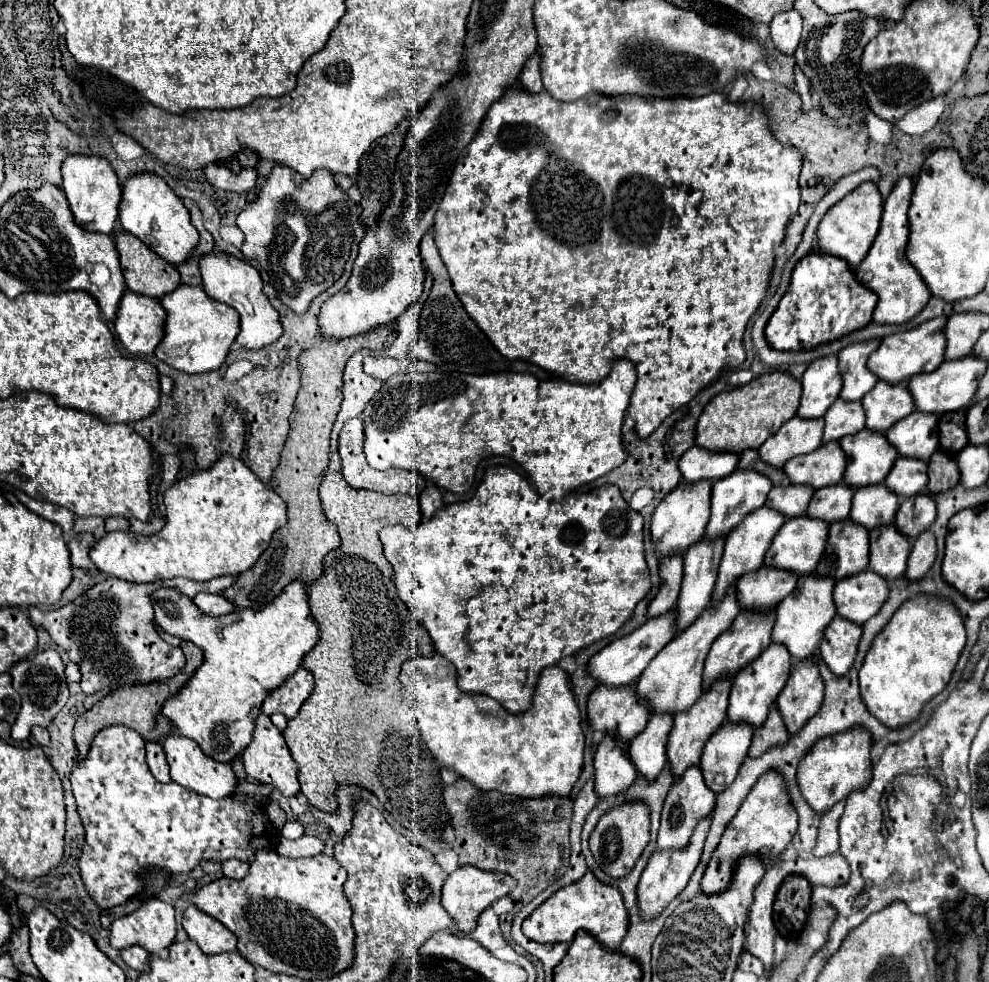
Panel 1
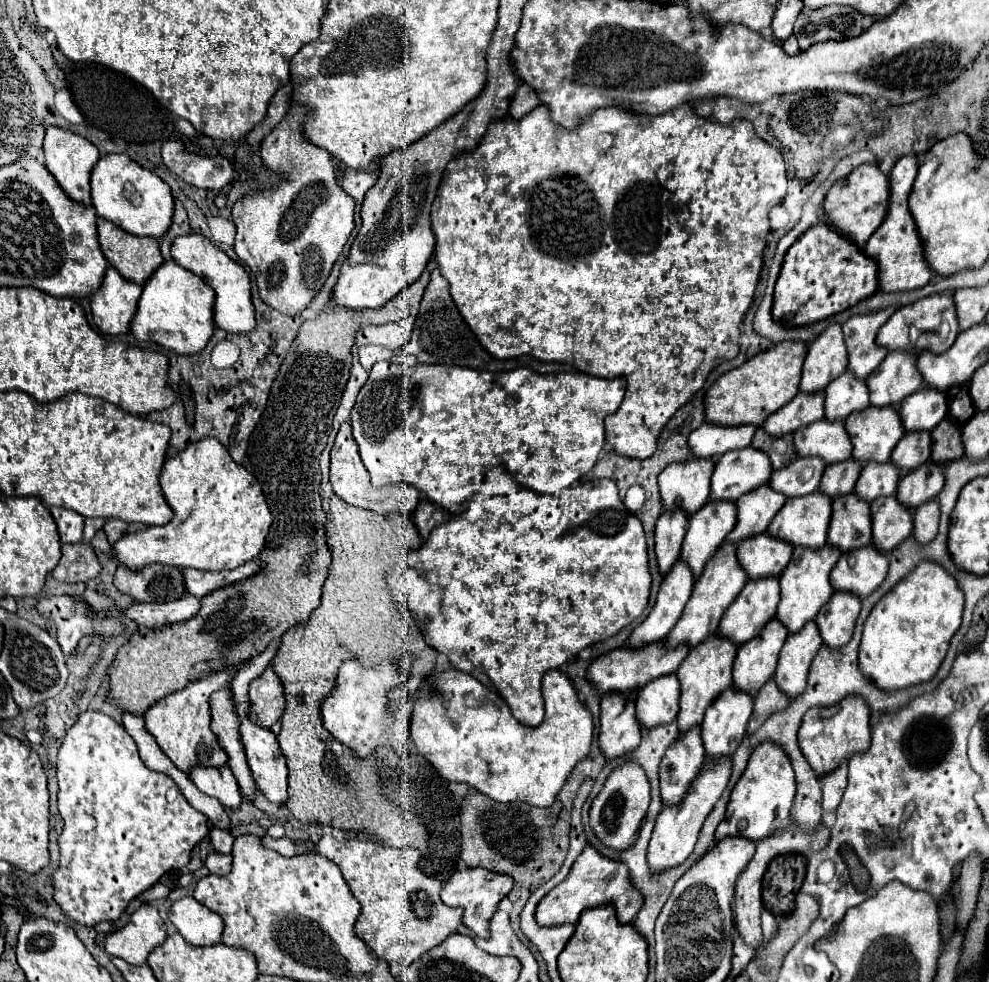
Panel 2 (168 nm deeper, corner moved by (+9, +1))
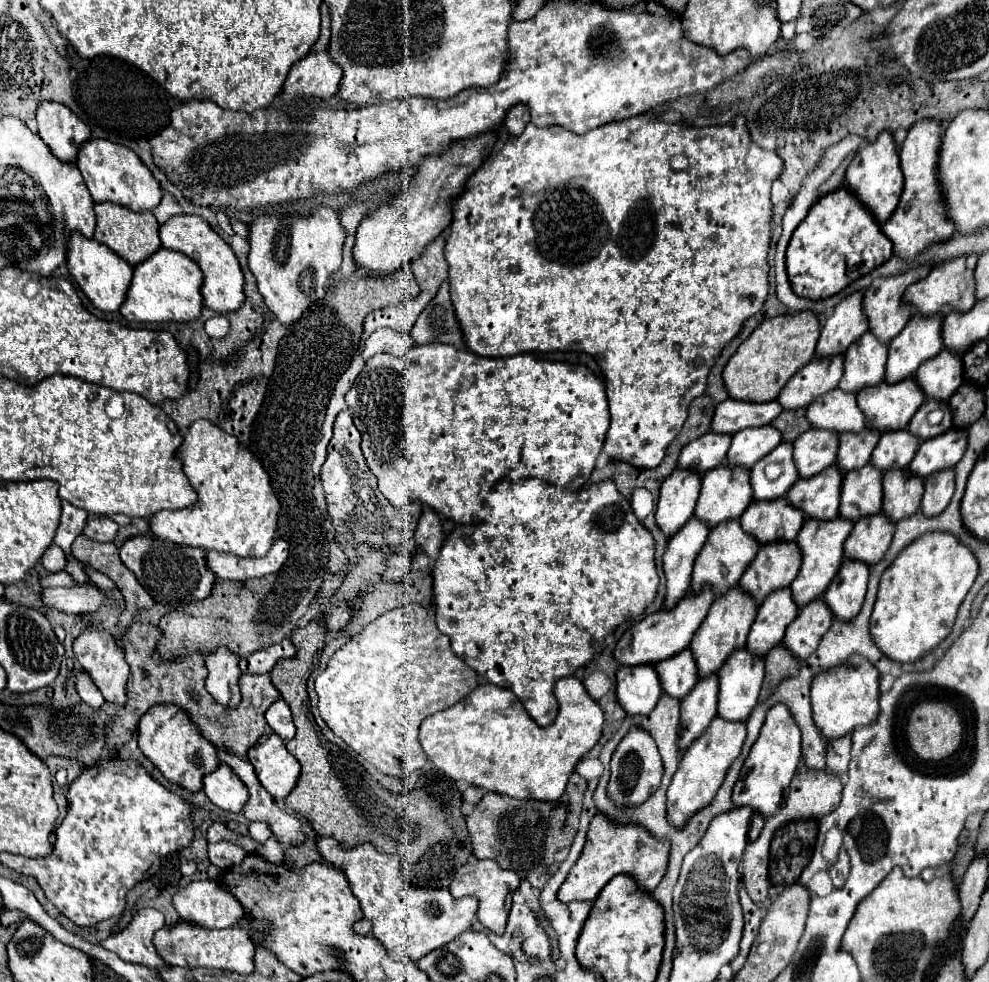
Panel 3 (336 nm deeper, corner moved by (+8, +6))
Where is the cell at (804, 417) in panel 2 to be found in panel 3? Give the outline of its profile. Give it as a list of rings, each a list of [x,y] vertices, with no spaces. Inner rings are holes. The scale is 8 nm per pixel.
[[[834,356],[834,360],[812,358],[786,382],[778,396],[778,402],[784,408],[810,406],[818,396],[836,388],[840,378],[842,378],[842,356]]]

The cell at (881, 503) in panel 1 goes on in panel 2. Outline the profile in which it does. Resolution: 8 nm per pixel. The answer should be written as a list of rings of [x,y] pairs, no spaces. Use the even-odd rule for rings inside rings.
[[[889,461],[885,465],[863,465],[853,493],[865,503],[875,501],[877,497],[889,497],[897,491],[899,477],[901,473],[893,465],[889,465]]]

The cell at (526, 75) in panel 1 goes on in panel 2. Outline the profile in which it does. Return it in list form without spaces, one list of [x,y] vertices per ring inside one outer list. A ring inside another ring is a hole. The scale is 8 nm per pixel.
[[[521,83],[513,95],[513,101],[511,101],[511,107],[509,107],[509,113],[511,117],[523,117],[525,113],[529,113],[533,107],[539,105],[539,97],[537,97],[537,91],[527,87],[525,83]]]

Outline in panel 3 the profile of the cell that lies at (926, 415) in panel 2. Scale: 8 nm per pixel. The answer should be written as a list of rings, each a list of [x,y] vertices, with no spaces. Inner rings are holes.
[[[944,348],[934,356],[934,360],[926,360],[922,368],[916,372],[916,380],[924,390],[926,398],[948,400],[962,380],[962,356],[954,356],[954,352],[946,352]]]

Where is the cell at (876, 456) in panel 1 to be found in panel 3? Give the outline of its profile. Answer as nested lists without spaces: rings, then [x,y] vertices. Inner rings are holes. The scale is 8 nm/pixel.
[[[914,376],[902,380],[902,384],[876,384],[866,392],[858,392],[858,406],[866,416],[866,426],[880,432],[906,428],[924,400],[926,396],[918,392]]]

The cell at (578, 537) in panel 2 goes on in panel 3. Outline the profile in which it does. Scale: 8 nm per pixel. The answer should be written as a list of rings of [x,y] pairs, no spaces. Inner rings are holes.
[[[500,480],[484,496],[484,506],[488,510],[486,520],[478,526],[458,526],[446,538],[440,550],[440,556],[434,564],[432,578],[434,578],[434,600],[436,600],[436,626],[442,634],[450,638],[452,650],[460,658],[464,658],[468,666],[472,666],[486,682],[512,690],[524,704],[526,712],[540,726],[548,726],[550,722],[554,722],[558,714],[554,684],[560,678],[572,676],[578,668],[586,666],[594,658],[594,654],[602,652],[600,646],[608,634],[612,634],[622,622],[640,618],[646,606],[654,600],[656,588],[658,588],[658,572],[654,564],[654,538],[644,528],[644,524],[634,516],[630,502],[616,490],[616,484],[612,480],[604,480],[604,482],[592,484],[586,490],[576,490],[576,492],[562,492],[560,488],[554,488],[552,484],[542,484],[540,480],[518,480],[518,482]]]

